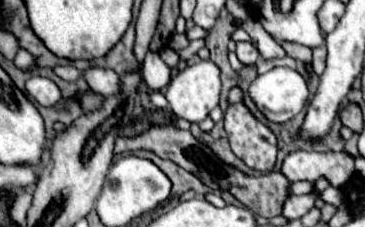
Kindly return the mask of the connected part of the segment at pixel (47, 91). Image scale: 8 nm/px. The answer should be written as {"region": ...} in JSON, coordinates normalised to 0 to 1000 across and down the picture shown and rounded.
{"region":[[[90,330],[74,348],[68,366],[68,392],[74,410],[118,471],[145,471],[162,436],[167,436],[167,401],[162,383],[129,348],[129,339],[112,339],[112,330]]]}

